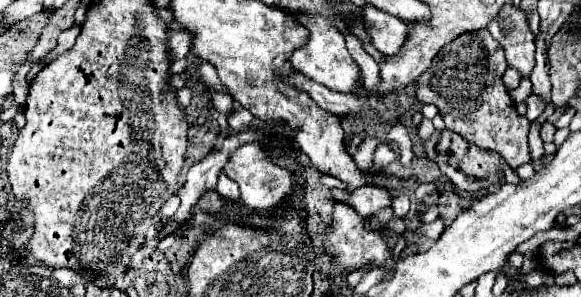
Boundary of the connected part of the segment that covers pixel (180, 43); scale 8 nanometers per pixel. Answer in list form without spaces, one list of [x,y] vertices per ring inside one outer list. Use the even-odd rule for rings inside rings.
[[[169,25],[169,59],[177,61],[187,57],[191,49],[191,35],[181,31],[179,25]]]

